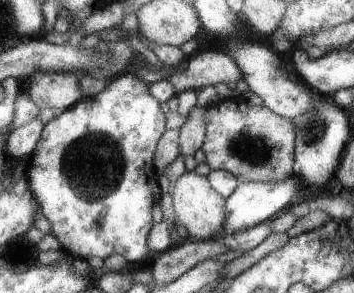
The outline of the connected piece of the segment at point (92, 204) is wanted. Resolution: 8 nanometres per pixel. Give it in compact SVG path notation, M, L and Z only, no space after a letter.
M125 72L109 79L109 87L92 98L85 97L78 104L63 112L59 117L49 122L42 131L39 143L35 151L29 158L28 165L24 171L27 178L27 187L34 193L36 199L40 203L42 213L48 219L51 225L51 235L53 235L61 249L67 255L73 255L75 258L91 259L91 257L100 257L102 260L113 253L122 255L131 263L141 263L147 255L149 255L149 232L153 229L153 209L155 205L159 205L162 198L161 187L159 187L159 173L156 170L156 151L161 137L165 135L166 129L166 113L161 111L161 102L150 94L150 85L143 83L141 79L137 79L133 74Z

